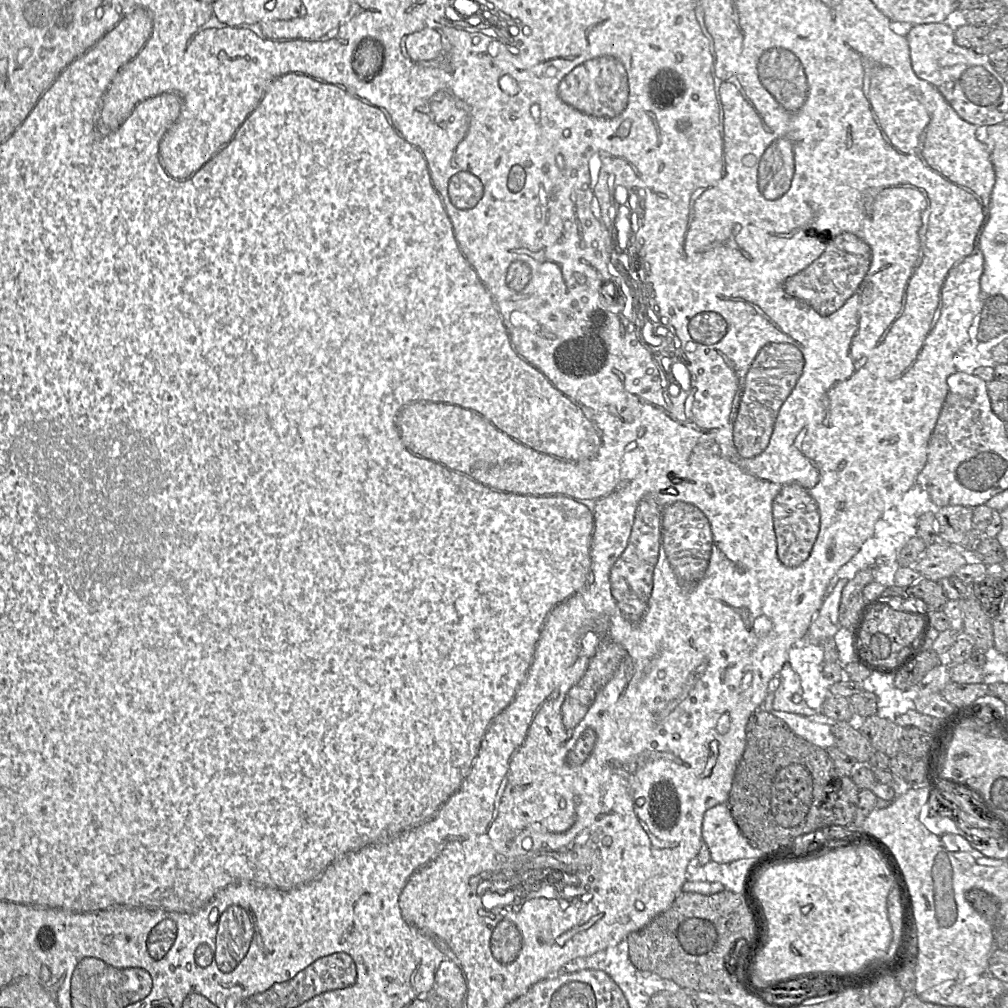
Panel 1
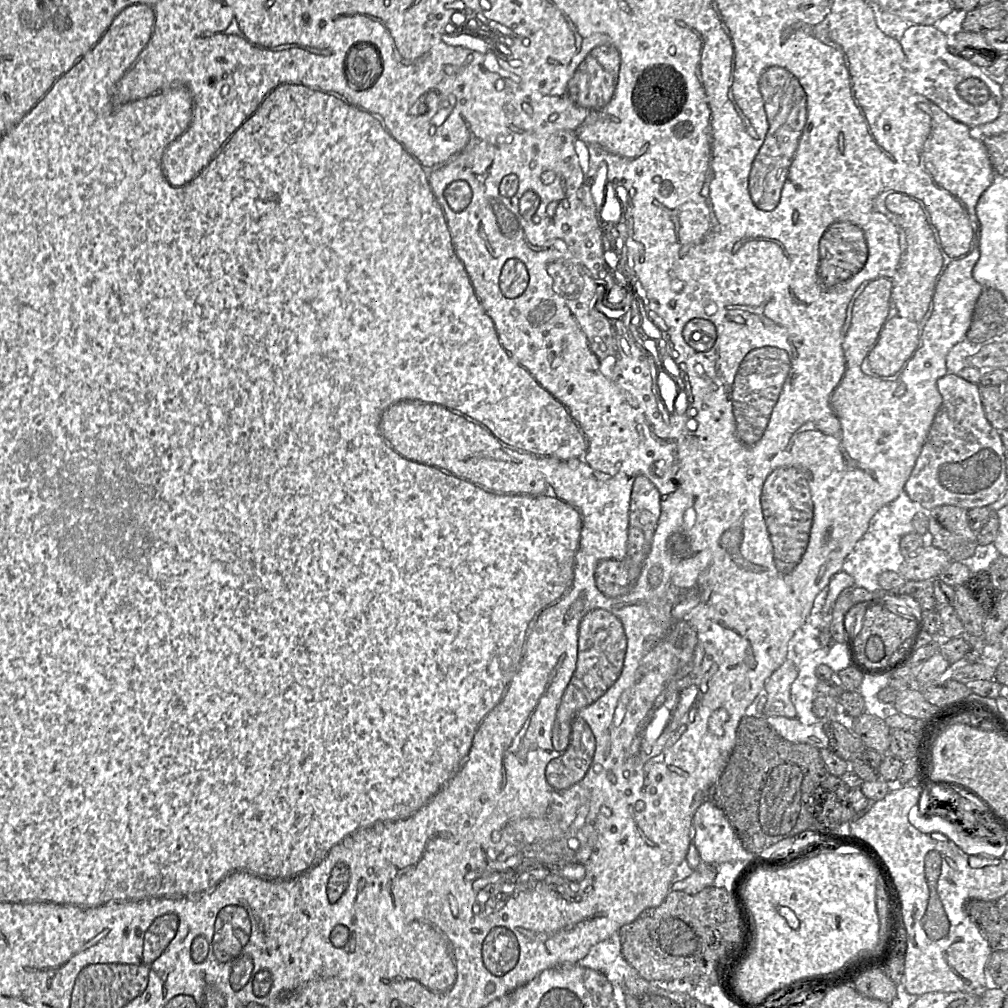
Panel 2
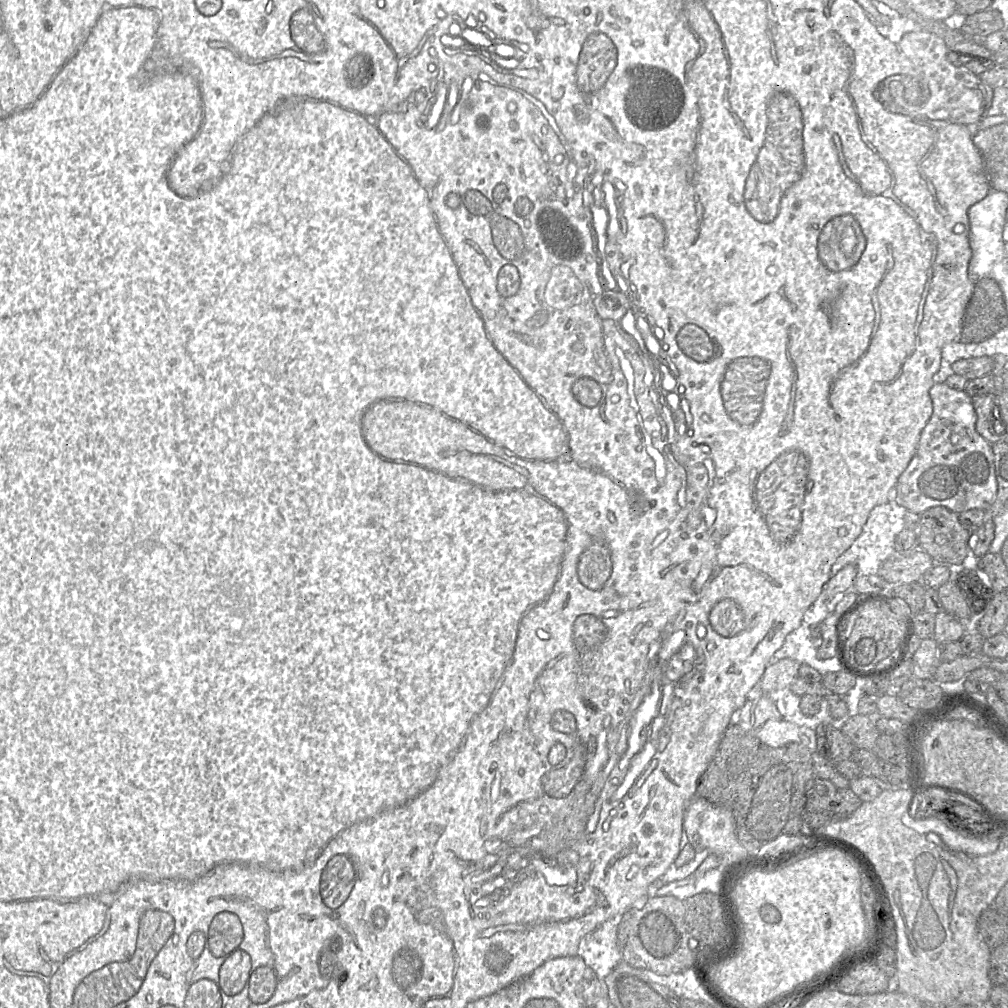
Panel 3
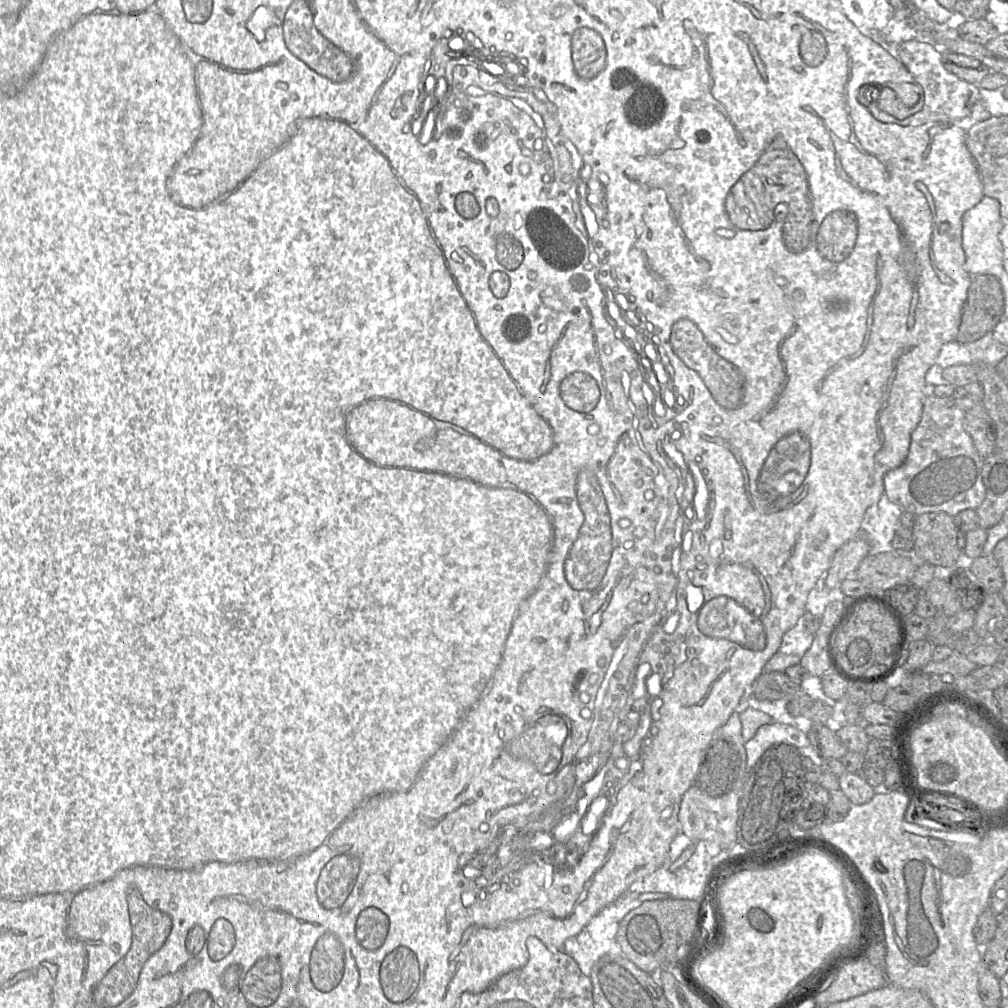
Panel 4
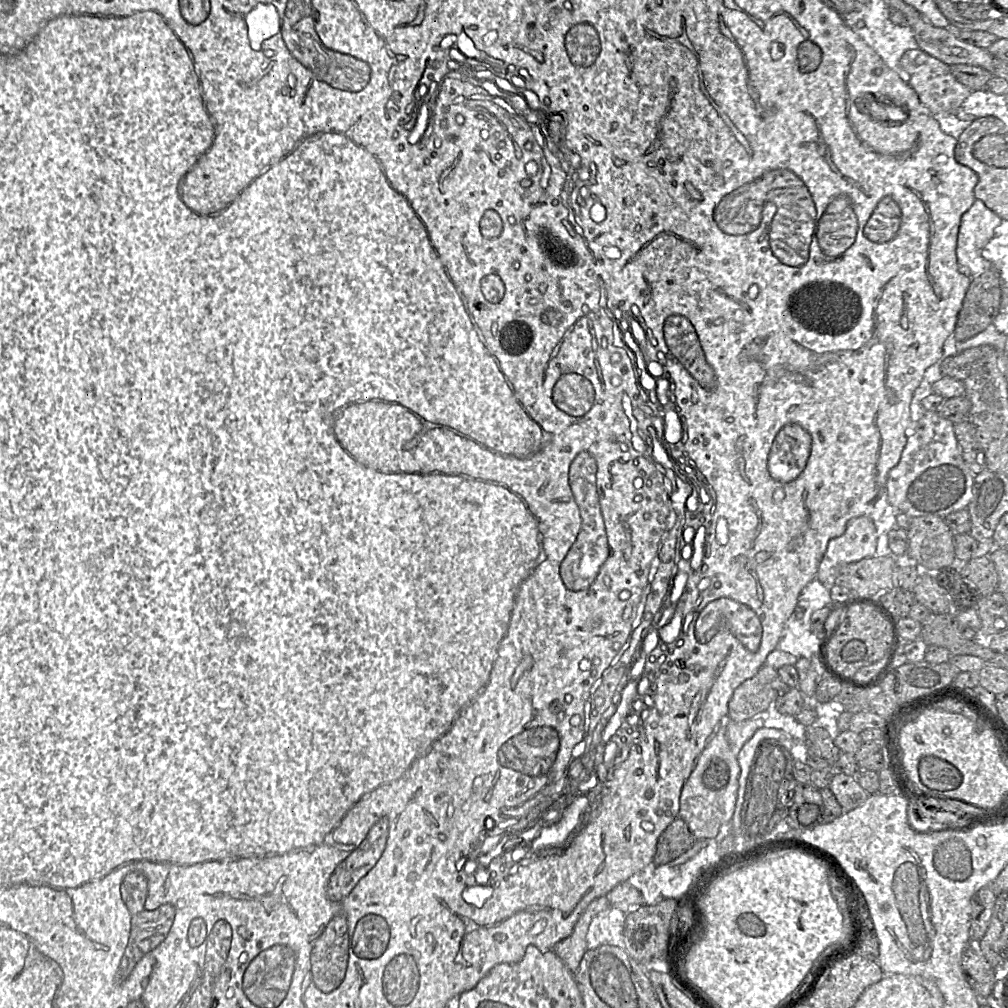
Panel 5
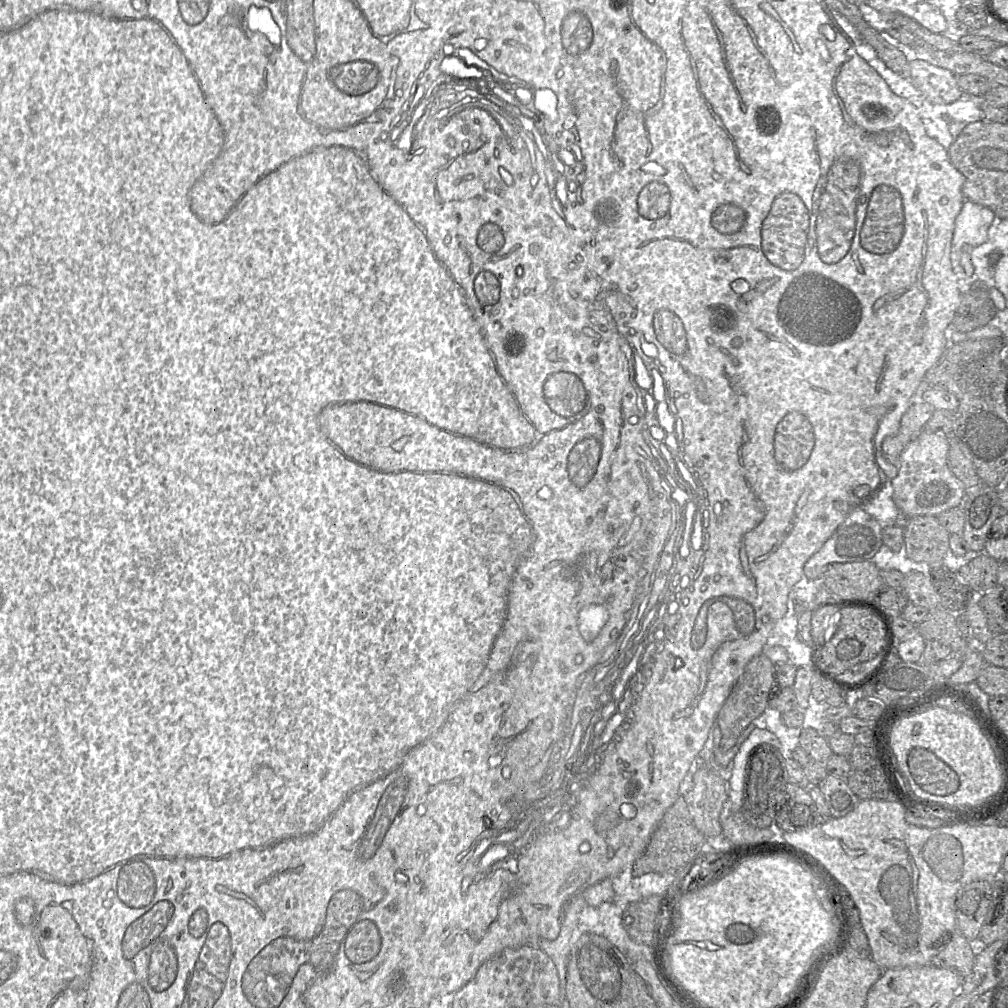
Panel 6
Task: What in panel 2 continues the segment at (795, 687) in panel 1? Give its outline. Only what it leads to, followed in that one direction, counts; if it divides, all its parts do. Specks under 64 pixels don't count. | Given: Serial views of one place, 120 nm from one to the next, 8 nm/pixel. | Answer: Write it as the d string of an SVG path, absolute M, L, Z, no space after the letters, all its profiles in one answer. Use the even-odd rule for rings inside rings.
M788 659L770 676L764 688L767 694L765 717L796 718L790 690L797 676L796 666Z

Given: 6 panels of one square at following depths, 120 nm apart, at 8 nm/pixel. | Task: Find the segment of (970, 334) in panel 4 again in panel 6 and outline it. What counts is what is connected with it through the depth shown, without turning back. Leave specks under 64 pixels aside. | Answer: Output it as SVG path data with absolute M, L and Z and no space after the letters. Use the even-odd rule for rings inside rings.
M975 281L970 290L962 295L951 324L954 330L970 332L989 324L997 312L987 285L982 281Z

